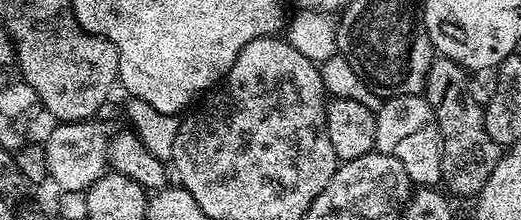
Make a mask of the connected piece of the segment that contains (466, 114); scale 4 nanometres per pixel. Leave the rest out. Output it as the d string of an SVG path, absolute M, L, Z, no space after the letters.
M437 55L430 66L423 90L428 105L434 110L434 118L440 131L440 179L447 195L452 198L479 197L490 174L494 174L494 166L498 166L502 155L501 145L496 144L494 138L490 138L490 134L486 134L484 104L476 101L476 96L468 85L468 79L469 73L463 66L450 58Z

